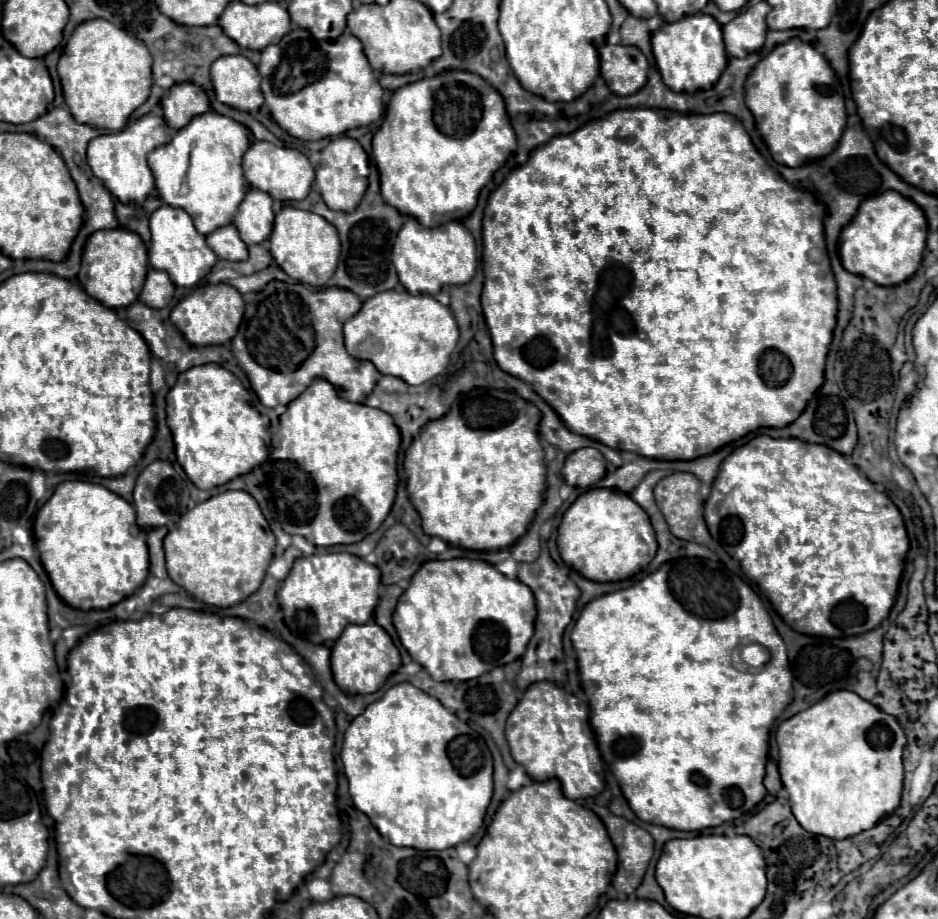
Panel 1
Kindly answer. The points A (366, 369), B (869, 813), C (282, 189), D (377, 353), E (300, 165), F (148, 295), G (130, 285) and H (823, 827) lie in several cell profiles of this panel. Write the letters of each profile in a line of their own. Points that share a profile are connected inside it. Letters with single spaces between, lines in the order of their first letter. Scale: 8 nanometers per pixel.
A
B H
C E
D
F
G

